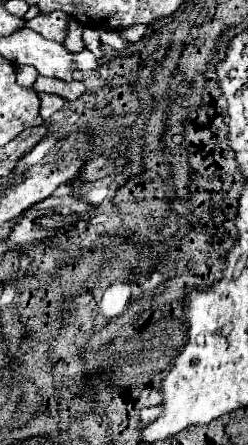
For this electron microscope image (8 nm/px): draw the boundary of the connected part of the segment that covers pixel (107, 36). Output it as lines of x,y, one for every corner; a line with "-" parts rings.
100,31
100,39
110,45
112,49
118,49
118,51
124,51
128,47
128,41
120,39
120,35
116,31

